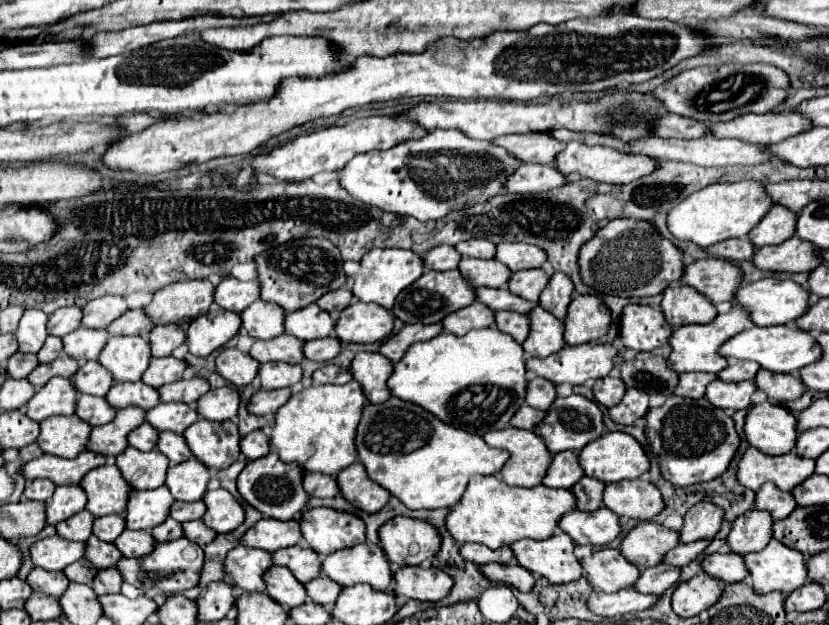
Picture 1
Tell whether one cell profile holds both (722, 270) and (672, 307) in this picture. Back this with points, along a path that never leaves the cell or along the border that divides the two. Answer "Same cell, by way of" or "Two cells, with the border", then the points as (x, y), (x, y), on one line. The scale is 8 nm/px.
Two cells, with the border (680, 283), (689, 285), (689, 287), (693, 287), (693, 289), (697, 289), (699, 293), (703, 293), (703, 295), (706, 295), (716, 305)

